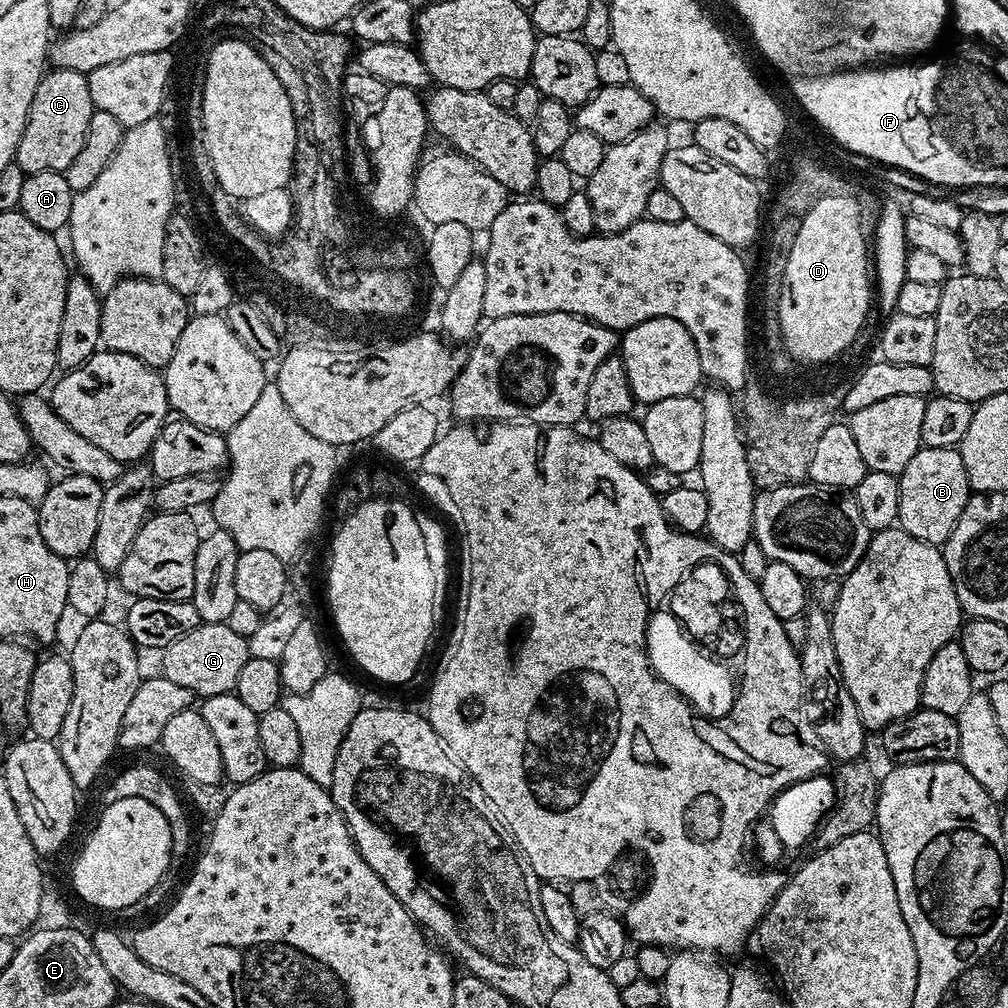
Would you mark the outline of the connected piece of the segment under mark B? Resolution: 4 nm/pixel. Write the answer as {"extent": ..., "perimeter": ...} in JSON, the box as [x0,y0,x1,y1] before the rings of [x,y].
{"extent":[898,447,970,546],"perimeter":[[[959,447],[920,449],[906,462],[906,470],[900,473],[900,493],[898,494],[899,527],[906,534],[927,544],[942,546],[954,534],[962,510],[970,495],[966,462],[962,462]]]}

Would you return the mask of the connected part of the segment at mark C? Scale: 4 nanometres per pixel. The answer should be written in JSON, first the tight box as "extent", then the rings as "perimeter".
{"extent":[14,68,93,174],"perimeter":[[[52,68],[45,71],[44,77],[38,82],[38,90],[34,90],[34,102],[30,102],[30,114],[26,122],[26,130],[18,142],[18,150],[14,163],[25,174],[33,172],[63,172],[70,162],[78,158],[78,150],[82,150],[82,142],[86,142],[86,132],[93,114],[90,86],[85,73],[65,68]]]}

